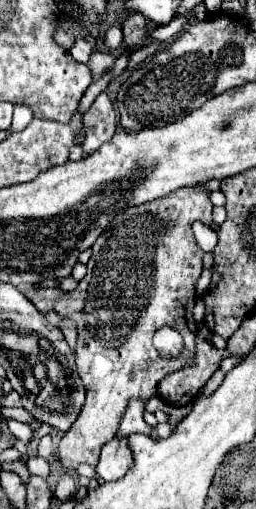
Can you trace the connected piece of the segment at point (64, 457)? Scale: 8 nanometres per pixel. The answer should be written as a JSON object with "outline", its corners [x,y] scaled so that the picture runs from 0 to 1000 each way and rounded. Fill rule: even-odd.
{"outline":[[[766,363],[766,367],[719,367],[719,371],[695,371],[695,375],[672,375],[672,379],[664,379],[656,387],[641,387],[641,391],[609,391],[609,395],[594,395],[594,399],[563,399],[563,403],[547,403],[547,407],[516,407],[516,411],[492,411],[492,415],[461,418],[461,422],[430,434],[430,442],[414,446],[414,454],[406,454],[406,458],[375,470],[375,477],[359,481],[359,493],[367,493],[367,497],[359,497],[359,509],[344,513],[344,540],[305,556],[305,564],[297,564],[289,572],[242,576],[242,580],[211,591],[211,611],[219,611],[219,615],[242,615],[250,623],[289,627],[297,639],[305,639],[297,717],[305,717],[305,737],[320,741],[328,760],[336,760],[336,792],[328,792],[328,800],[320,800],[320,807],[313,807],[297,831],[281,835],[281,843],[273,843],[266,851],[250,851],[250,859],[242,859],[242,866],[234,866],[227,882],[219,882],[219,894],[211,894],[211,902],[234,906],[234,914],[242,914],[258,925],[289,925],[289,921],[297,921],[305,914],[320,914],[320,910],[344,910],[344,914],[375,917],[383,898],[391,898],[391,878],[398,878],[414,866],[430,866],[430,862],[445,859],[445,851],[453,851],[453,843],[461,843],[461,831],[469,831],[469,819],[477,819],[477,811],[484,811],[484,804],[492,804],[492,796],[500,796],[500,784],[508,784],[508,780],[547,780],[547,784],[586,784],[586,780],[602,780],[602,776],[609,776],[617,752],[625,752],[648,737],[664,737],[664,733],[680,733],[680,729],[695,729],[695,725],[711,725],[719,717],[734,717],[734,713],[758,705],[758,666],[766,666],[766,650],[773,650],[773,646],[766,646],[766,631],[758,631],[758,623],[750,623],[750,607],[758,607],[758,595],[766,595],[758,556],[766,556],[766,548],[773,548],[781,536],[789,536],[789,501],[797,501],[797,497],[789,497],[789,489],[766,481],[766,470],[758,470],[758,458],[750,458],[750,438],[758,438],[758,434],[789,434],[797,442],[828,442],[828,399],[820,399],[813,383],[820,383],[820,379],[789,375],[781,363]],[[641,639],[688,646],[688,650],[711,658],[711,666],[719,666],[719,690],[711,690],[703,697],[688,697],[688,701],[648,701],[648,697],[633,697],[625,690],[609,690],[602,678],[594,678],[602,654],[609,654],[625,642],[641,642]]]}

